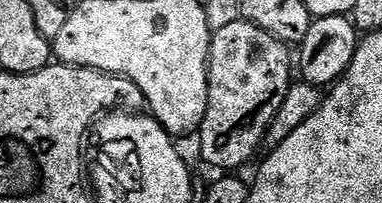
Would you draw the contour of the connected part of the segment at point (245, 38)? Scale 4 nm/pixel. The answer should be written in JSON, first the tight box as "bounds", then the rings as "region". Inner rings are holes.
{"bounds":[198,21,294,172],"region":[[[236,21],[213,33],[208,53],[208,103],[206,116],[198,131],[200,154],[216,172],[236,172],[256,154],[256,149],[265,145],[268,129],[286,100],[286,92],[294,85],[294,54],[285,43],[278,41],[268,32],[262,32],[254,24]]]}

